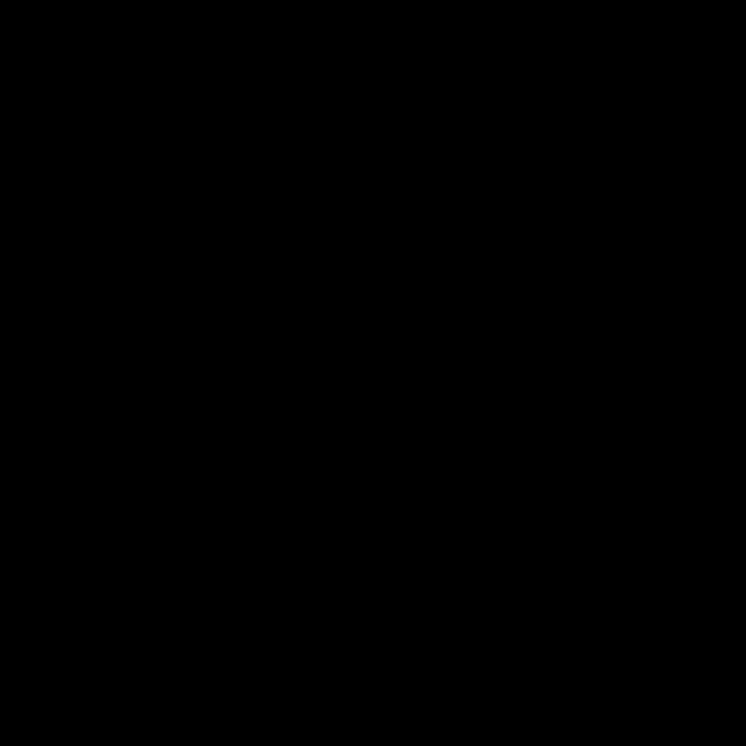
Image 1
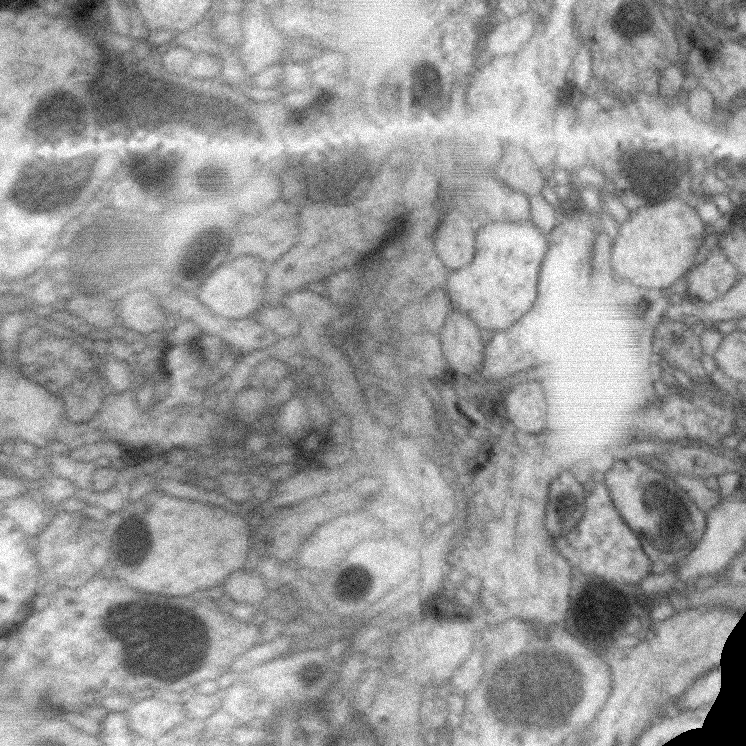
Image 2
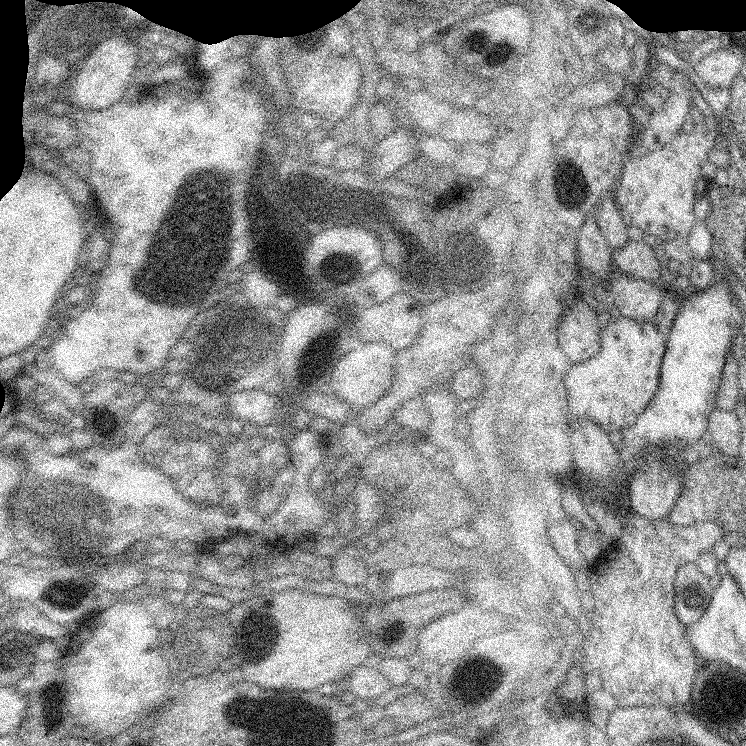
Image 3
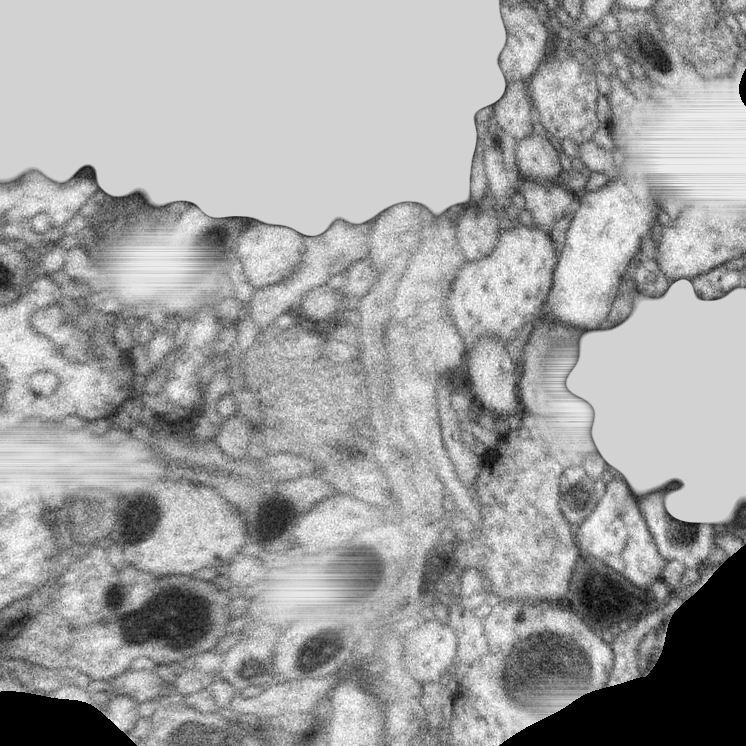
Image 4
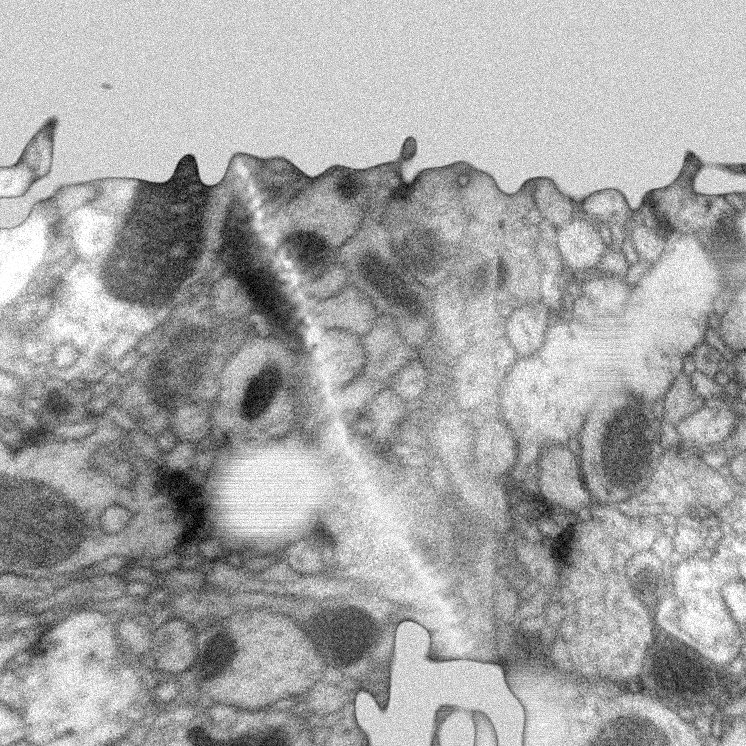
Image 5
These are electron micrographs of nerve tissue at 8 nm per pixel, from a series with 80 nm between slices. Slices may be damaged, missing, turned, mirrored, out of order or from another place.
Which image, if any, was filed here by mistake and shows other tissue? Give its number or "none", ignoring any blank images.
none

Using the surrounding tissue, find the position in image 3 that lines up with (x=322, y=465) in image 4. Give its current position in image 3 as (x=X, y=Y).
(x=438, y=578)

